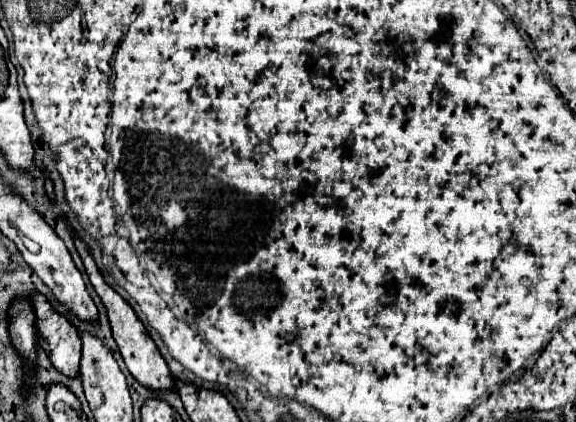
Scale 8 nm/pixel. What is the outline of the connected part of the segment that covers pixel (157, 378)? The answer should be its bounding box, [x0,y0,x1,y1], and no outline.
[73,236,173,390]

